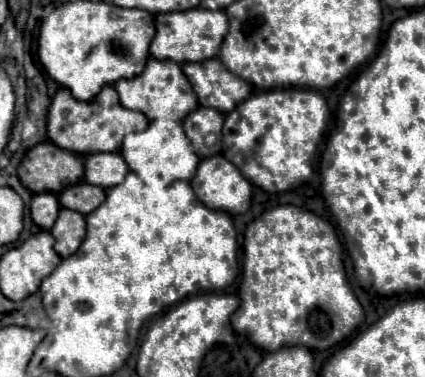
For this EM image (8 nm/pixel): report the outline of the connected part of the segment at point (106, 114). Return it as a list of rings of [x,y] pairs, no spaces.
[[[104,86],[102,92],[88,100],[80,102],[76,100],[70,90],[62,88],[52,100],[50,112],[48,112],[48,138],[70,152],[80,154],[96,154],[96,152],[118,152],[122,146],[122,140],[128,132],[140,132],[148,128],[148,118],[140,112],[128,110],[120,104],[118,94],[112,86]]]

